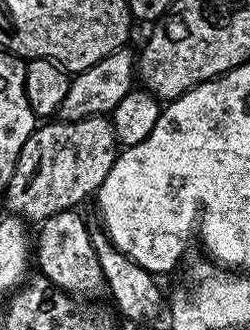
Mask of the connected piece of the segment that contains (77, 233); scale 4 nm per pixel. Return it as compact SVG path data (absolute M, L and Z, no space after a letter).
M76 209L54 213L39 224L40 232L34 235L34 259L40 262L39 274L73 297L105 290L102 265L98 265L98 253L94 253L92 244L93 232L88 231L80 213Z

